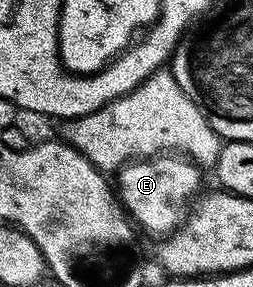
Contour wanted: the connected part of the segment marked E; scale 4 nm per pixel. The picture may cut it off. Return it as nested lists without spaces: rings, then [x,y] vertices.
[[[158,155],[129,162],[116,174],[115,189],[126,214],[138,226],[141,224],[149,233],[169,235],[181,225],[191,202],[202,192],[201,176],[202,170],[184,155]]]

